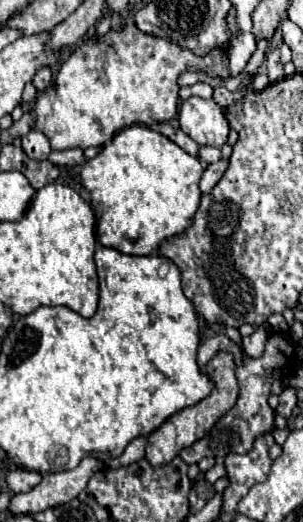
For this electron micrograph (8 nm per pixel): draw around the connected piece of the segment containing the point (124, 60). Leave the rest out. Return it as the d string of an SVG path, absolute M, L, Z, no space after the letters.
M123 26L119 32L111 30L97 42L85 40L61 64L55 84L35 100L35 130L41 130L49 138L51 150L85 150L107 144L127 126L151 126L175 118L179 100L177 76L181 72L203 70L227 78L227 62L219 50L199 58L167 40L143 34L137 26Z

